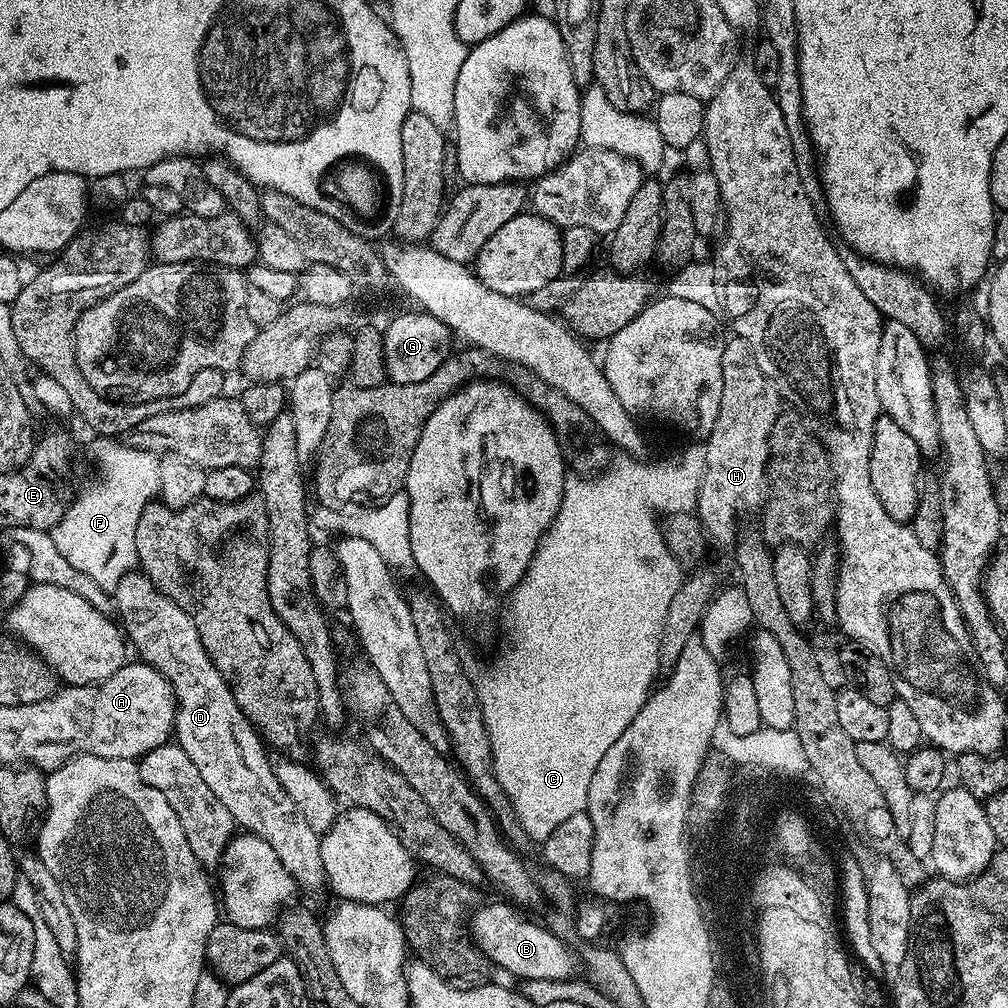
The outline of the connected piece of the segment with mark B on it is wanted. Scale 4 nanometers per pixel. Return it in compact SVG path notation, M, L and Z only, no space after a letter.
M481 903L470 920L473 942L485 958L495 967L510 970L517 981L530 979L570 980L578 972L578 956L563 944L561 937L551 927L543 928L526 917L511 903Z

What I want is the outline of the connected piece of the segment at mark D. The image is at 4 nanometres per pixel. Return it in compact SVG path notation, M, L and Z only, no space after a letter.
M139 570L126 573L118 582L114 593L114 604L120 608L119 619L122 621L123 631L127 639L136 647L136 652L141 661L153 666L170 682L176 695L176 727L174 729L175 743L180 745L186 754L190 754L190 762L202 774L202 782L214 790L214 798L230 810L233 821L240 824L245 833L261 836L270 844L271 849L278 854L283 866L296 880L297 885L316 888L325 883L324 867L322 866L322 850L320 849L321 833L316 832L310 822L302 816L298 806L282 790L282 782L276 777L273 761L268 761L264 753L265 741L259 731L242 714L238 702L232 693L232 687L221 672L214 666L210 654L206 654L206 646L202 646L202 638L194 626L194 622L175 604L170 597L162 594L154 586L154 582Z

